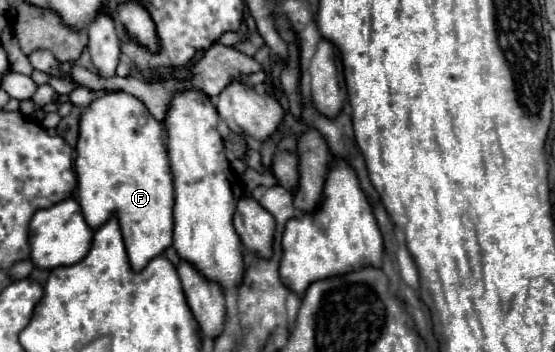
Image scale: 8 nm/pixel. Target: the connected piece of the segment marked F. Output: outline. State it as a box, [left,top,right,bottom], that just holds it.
[74,92,174,272]

